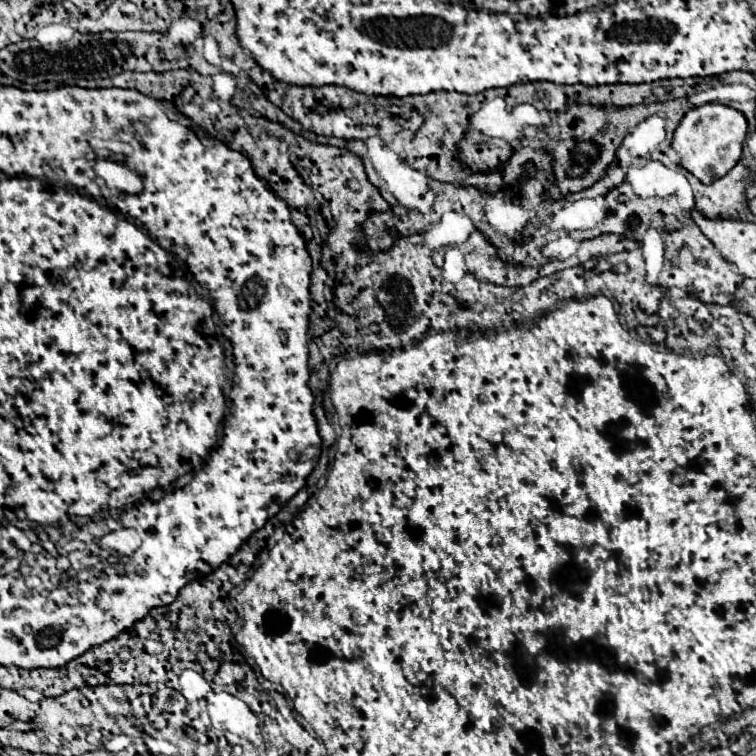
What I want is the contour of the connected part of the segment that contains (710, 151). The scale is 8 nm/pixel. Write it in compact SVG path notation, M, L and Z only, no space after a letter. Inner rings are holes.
M703 104L691 108L679 122L673 134L673 150L679 154L679 164L691 172L703 184L713 184L713 180L723 178L739 160L743 152L743 140L747 136L745 116L725 104Z

